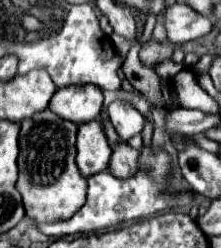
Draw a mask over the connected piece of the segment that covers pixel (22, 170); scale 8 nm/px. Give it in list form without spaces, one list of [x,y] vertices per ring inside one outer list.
[[[51,110],[25,118],[19,132],[19,180],[17,188],[23,196],[25,212],[35,222],[59,222],[71,218],[83,204],[87,178],[75,164],[77,124],[63,120]]]

